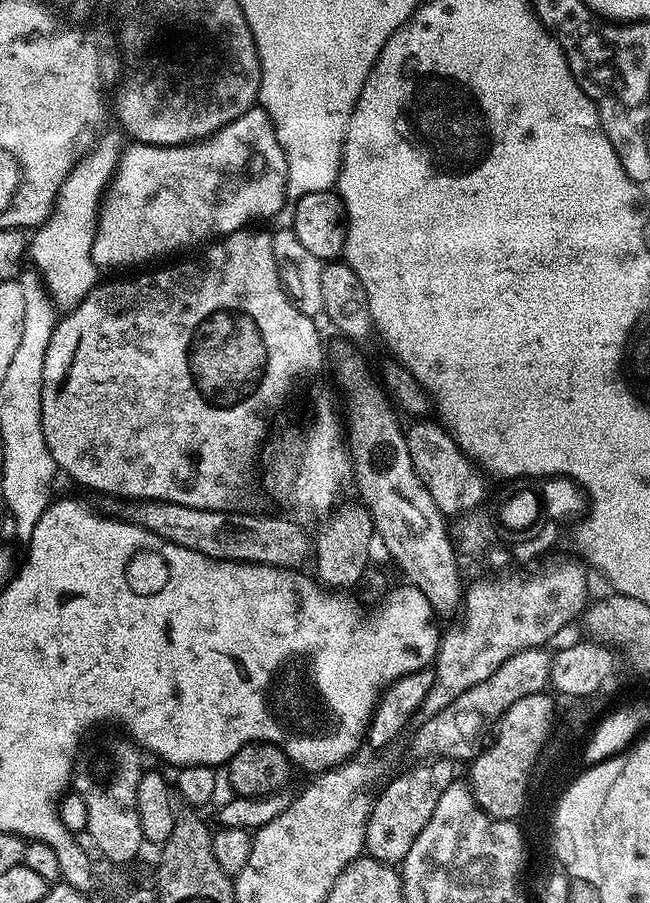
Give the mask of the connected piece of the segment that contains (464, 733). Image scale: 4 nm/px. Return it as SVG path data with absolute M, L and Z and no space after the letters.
M544 648L522 650L506 658L506 662L502 662L502 666L498 666L498 670L490 674L490 678L478 682L476 686L470 686L470 690L458 694L458 698L454 698L450 706L438 710L438 714L423 721L425 724L412 736L412 752L416 755L415 759L420 762L429 758L453 762L471 761L476 753L481 751L490 729L500 719L502 713L510 706L514 706L518 698L526 698L526 694L545 691L549 683L551 662L552 656Z

